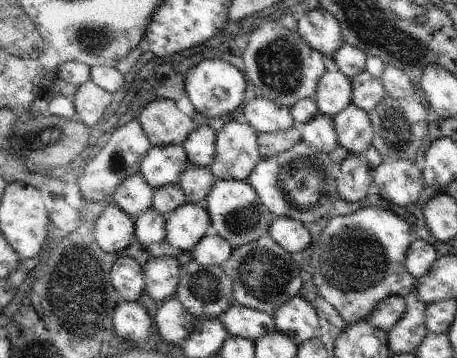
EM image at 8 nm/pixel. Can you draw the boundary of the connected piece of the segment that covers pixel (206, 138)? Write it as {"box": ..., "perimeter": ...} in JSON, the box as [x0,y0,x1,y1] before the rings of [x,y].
{"box":[183,125,216,166],"perimeter":[[[208,125],[197,127],[188,138],[185,138],[183,146],[194,166],[209,166],[213,162],[215,153],[216,134]]]}

